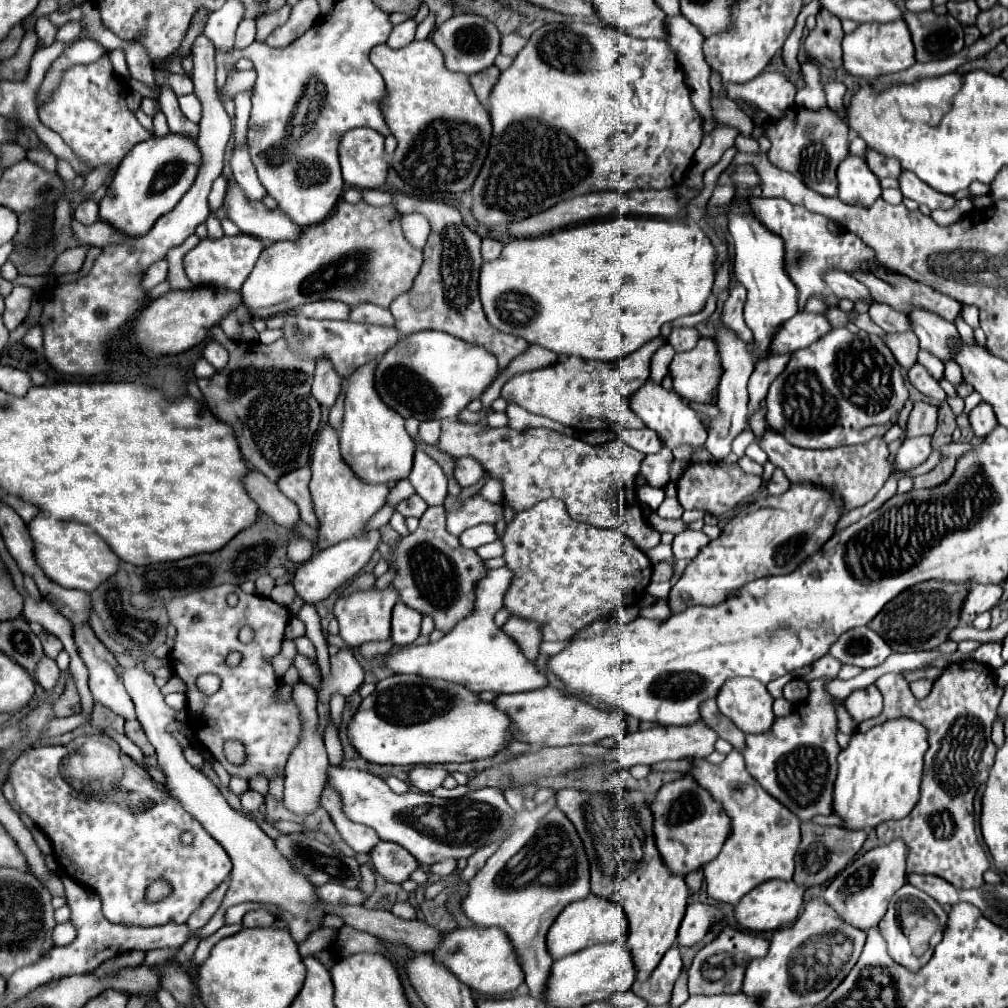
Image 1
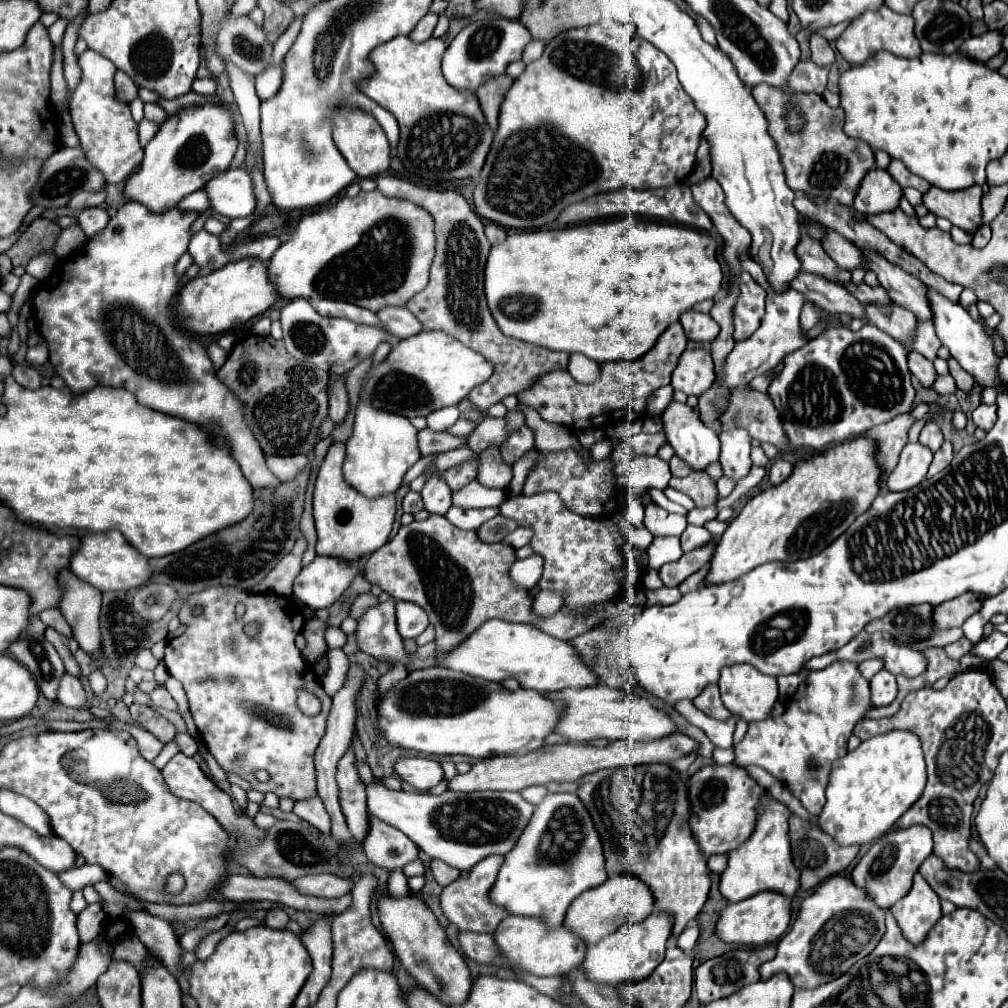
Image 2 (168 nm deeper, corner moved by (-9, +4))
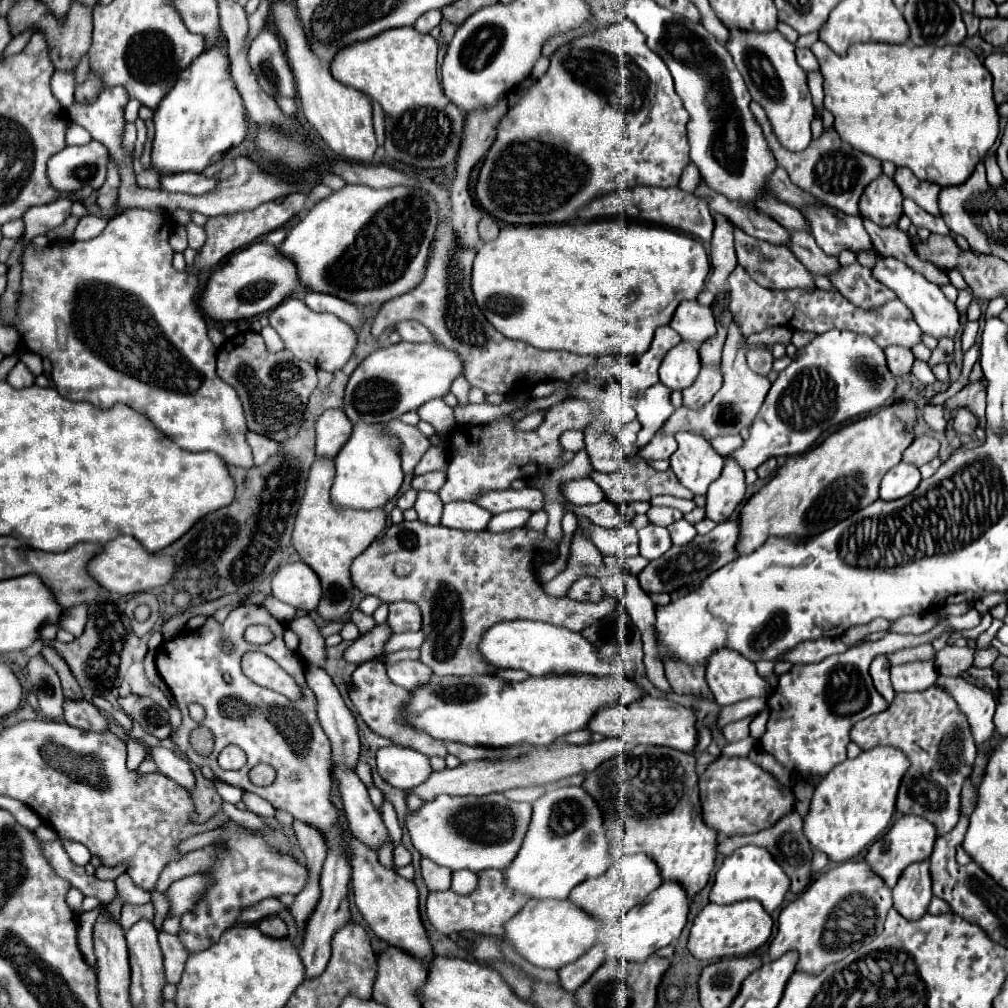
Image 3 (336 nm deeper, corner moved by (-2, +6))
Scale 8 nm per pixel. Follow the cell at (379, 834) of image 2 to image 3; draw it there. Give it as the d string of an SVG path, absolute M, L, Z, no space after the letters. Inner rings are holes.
M342 763L334 765L334 775L336 775L336 783L340 785L340 797L352 833L376 851L378 845L390 841L390 837L382 823L380 813L374 809L368 797L366 785L360 781L354 767Z

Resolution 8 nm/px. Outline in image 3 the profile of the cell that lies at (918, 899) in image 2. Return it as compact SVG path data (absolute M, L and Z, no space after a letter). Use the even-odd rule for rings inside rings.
M928 861L908 865L894 893L894 909L906 919L920 919L928 911L928 903L932 899L932 877L928 869Z

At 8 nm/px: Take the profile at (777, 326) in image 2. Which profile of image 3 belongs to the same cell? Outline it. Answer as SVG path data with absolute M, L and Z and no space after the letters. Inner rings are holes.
M706 367L700 371L694 385L682 391L682 405L700 405L700 409L714 397L722 385L722 371L718 367Z

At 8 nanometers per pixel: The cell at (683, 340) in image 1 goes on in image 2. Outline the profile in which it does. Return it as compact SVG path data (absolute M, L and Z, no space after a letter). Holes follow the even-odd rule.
M695 311L683 313L681 325L685 329L687 339L699 341L699 343L709 343L719 333L719 325L711 319L711 315L703 315L703 313L695 313Z

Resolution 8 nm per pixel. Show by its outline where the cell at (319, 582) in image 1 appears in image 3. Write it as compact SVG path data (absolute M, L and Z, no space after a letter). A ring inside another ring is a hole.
M302 561L282 565L272 577L272 595L294 609L314 611L320 603L320 581L318 575Z

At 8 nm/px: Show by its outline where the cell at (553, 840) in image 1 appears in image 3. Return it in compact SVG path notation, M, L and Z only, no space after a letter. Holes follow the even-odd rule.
M582 787L552 789L552 791L544 793L538 801L534 801L532 809L534 809L534 813L532 813L528 833L524 837L524 843L522 843L516 859L512 861L512 865L504 871L508 887L512 887L518 893L528 895L530 899L544 899L544 897L566 899L578 883L598 877L610 867L612 857L610 857L610 845L608 845L608 835L604 829L602 811L596 805L596 801Z

